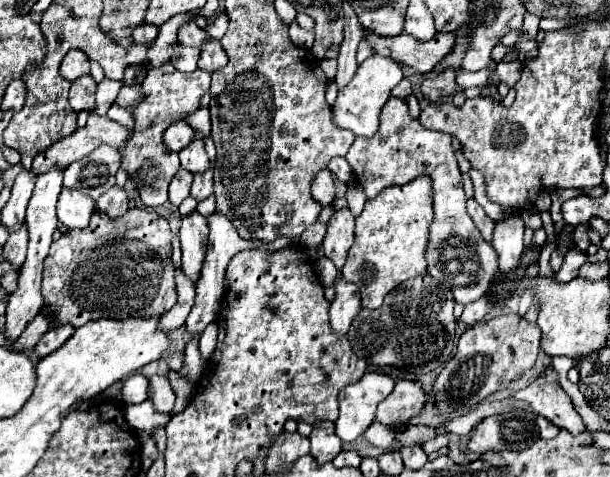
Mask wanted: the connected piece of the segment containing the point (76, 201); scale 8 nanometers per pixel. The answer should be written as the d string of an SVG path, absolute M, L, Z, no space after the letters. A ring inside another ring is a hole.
M63 187L57 201L57 217L67 229L83 229L95 211L95 201L77 189Z

